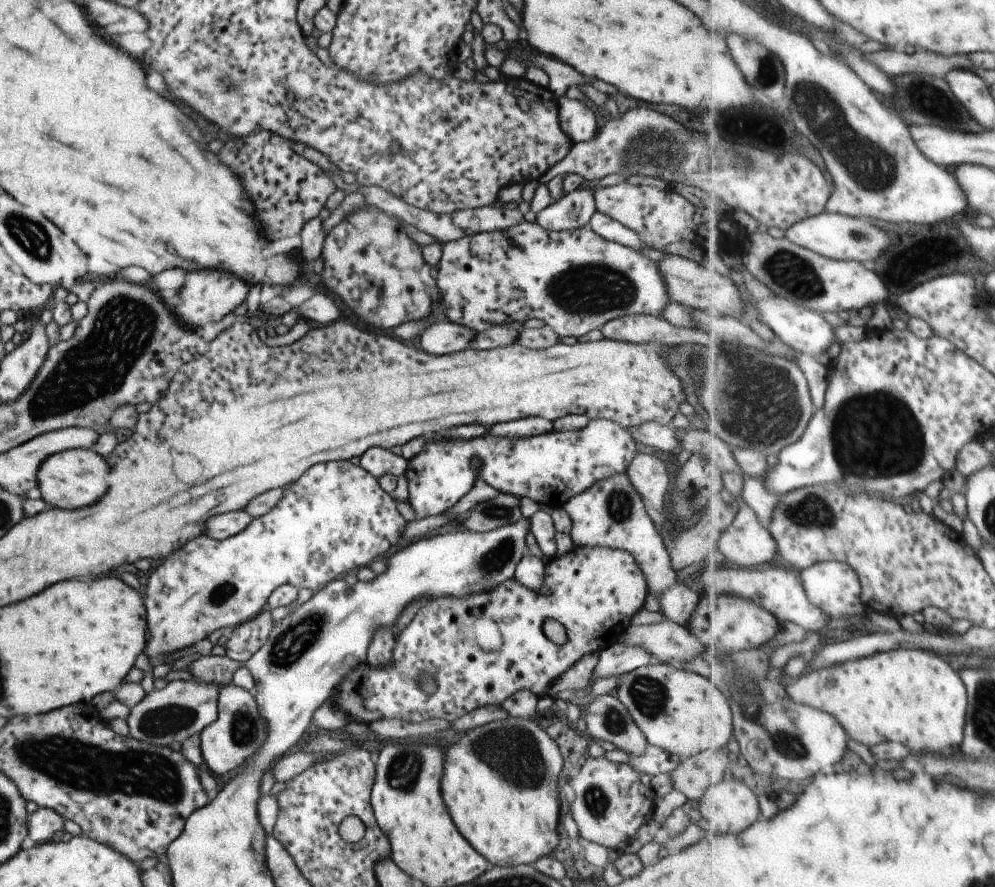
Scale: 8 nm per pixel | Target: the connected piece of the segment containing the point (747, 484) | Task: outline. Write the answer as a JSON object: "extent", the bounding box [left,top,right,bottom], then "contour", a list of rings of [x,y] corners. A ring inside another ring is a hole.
{"extent":[742,475,783,528],"contour":[[[746,475],[743,480],[742,498],[747,500],[746,504],[749,504],[754,511],[757,510],[760,520],[767,528],[770,528],[774,510],[783,495],[773,495],[766,487],[766,484],[761,480],[757,480],[757,478]]]}

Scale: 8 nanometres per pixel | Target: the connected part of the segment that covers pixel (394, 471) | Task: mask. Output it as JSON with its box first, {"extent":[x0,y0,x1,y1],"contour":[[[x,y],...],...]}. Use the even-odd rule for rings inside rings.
{"extent":[358,447,406,479],"contour":[[[371,447],[359,457],[358,465],[376,479],[384,474],[398,477],[405,472],[406,460],[402,456],[392,454],[387,449]]]}

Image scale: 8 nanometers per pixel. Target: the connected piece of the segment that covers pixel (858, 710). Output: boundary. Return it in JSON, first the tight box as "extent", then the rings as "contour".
{"extent":[786,647,969,755],"contour":[[[899,647],[885,652],[845,661],[844,663],[823,669],[807,669],[799,676],[794,685],[786,688],[791,698],[797,702],[811,705],[830,712],[847,730],[851,738],[867,746],[897,740],[903,742],[915,752],[943,752],[943,754],[960,755],[959,746],[963,742],[963,730],[969,710],[969,692],[959,672],[947,662],[947,658],[928,651],[925,648]]]}

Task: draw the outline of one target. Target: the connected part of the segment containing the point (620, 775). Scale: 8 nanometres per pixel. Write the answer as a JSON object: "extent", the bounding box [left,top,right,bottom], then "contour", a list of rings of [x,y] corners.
{"extent":[570,757,655,854],"contour":[[[588,757],[570,780],[570,786],[575,793],[570,812],[581,838],[611,848],[618,854],[623,853],[639,826],[652,816],[655,794],[650,786],[641,783],[639,775],[627,763],[614,763],[605,757]]]}

